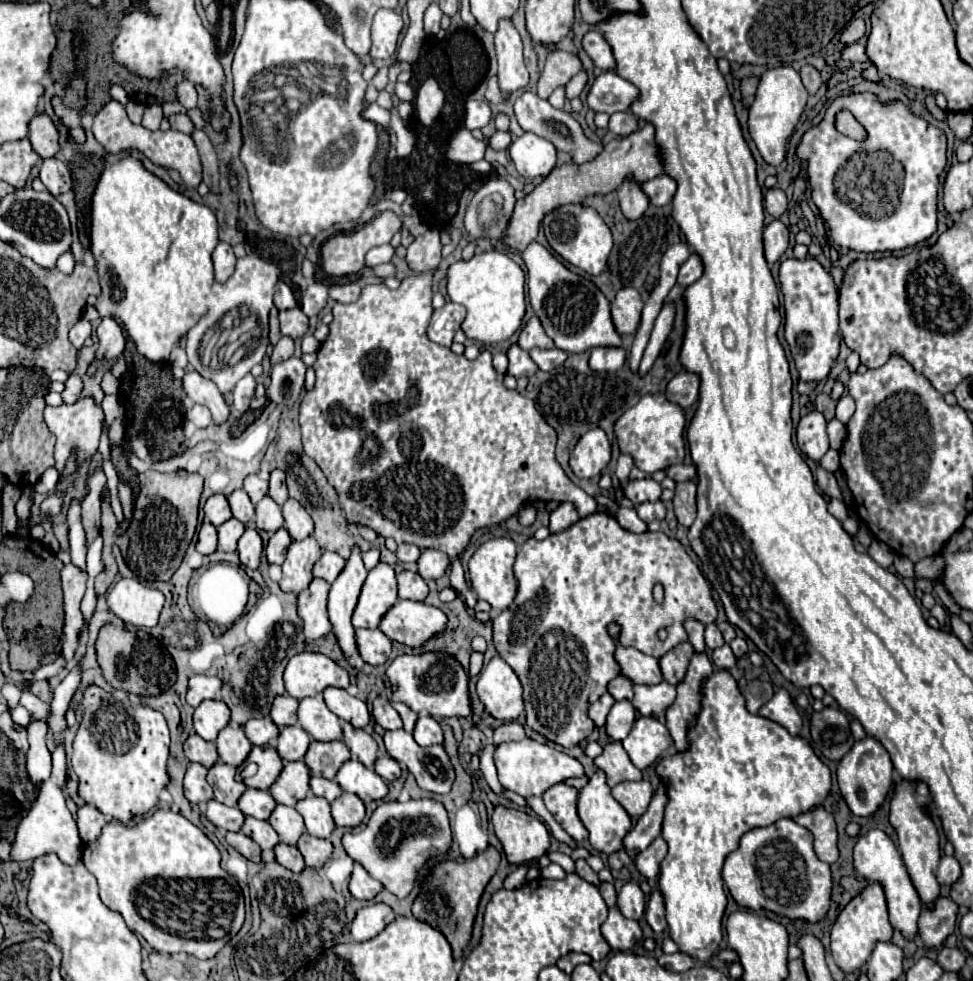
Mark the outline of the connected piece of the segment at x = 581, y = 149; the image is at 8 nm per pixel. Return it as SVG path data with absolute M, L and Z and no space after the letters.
M522 92L516 102L514 102L514 114L516 114L516 120L518 124L526 130L526 132L534 132L542 138L548 138L558 150L570 154L570 160L572 164L586 164L586 162L592 162L600 152L602 152L602 146L592 142L590 138L586 138L582 126L578 124L578 120L564 112L564 110L558 110L554 108L548 100L542 100L538 94L532 94L532 92Z

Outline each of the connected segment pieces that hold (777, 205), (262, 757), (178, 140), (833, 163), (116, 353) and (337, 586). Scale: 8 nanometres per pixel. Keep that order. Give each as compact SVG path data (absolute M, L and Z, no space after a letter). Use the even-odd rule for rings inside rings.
M780 188L768 190L766 196L764 196L764 206L766 206L768 214L772 214L774 218L780 218L786 212L786 206L788 206L784 190L780 190Z
M254 746L252 752L248 754L246 763L237 768L236 780L244 782L248 788L258 788L258 790L268 790L272 782L278 778L280 770L284 768L282 758L278 756L276 748L272 746ZM248 762L254 762L258 766L258 772L252 778L242 778L240 773Z
M116 100L108 102L96 116L94 116L94 124L92 124L92 132L94 138L108 150L108 152L120 152L120 150L128 150L128 148L136 148L140 150L144 156L148 156L154 164L164 166L164 168L174 168L180 172L182 180L186 186L190 188L198 188L198 184L202 182L202 164L200 164L200 156L196 150L196 144L192 140L192 136L182 134L178 130L168 130L168 132L152 132L146 130L144 126L136 126L128 120L128 114L124 110L124 106Z
M852 94L836 98L824 114L824 120L810 128L798 144L798 156L808 162L808 180L812 186L812 200L822 218L830 226L830 238L838 246L856 252L892 252L924 242L936 232L936 198L938 178L946 168L946 134L944 130L914 116L902 102L884 106L874 94ZM848 110L868 130L868 138L858 142L840 134L834 128L836 114Z
M102 318L102 322L98 326L98 340L100 340L98 362L88 368L88 374L94 374L96 366L106 362L106 360L118 360L124 352L122 326L114 318Z
M354 546L350 558L346 560L344 570L332 582L332 588L330 588L328 616L330 616L334 634L340 642L344 656L358 654L356 652L356 640L354 640L354 626L352 626L350 618L352 618L352 612L356 608L356 602L360 596L360 586L364 584L366 574L368 574L368 570L364 568L360 548Z

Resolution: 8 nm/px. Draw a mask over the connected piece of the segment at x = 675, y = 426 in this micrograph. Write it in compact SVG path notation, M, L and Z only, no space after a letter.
M664 392L646 394L640 402L628 408L616 422L614 432L622 452L628 452L634 458L634 464L652 474L656 470L666 470L672 464L682 464L686 456L684 448L684 428L686 428L686 414L684 410L670 402Z

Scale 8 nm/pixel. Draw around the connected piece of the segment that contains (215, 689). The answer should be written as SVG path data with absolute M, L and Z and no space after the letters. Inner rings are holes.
M192 676L188 682L186 702L196 708L206 698L216 700L220 696L220 688L222 688L222 680L216 676Z

